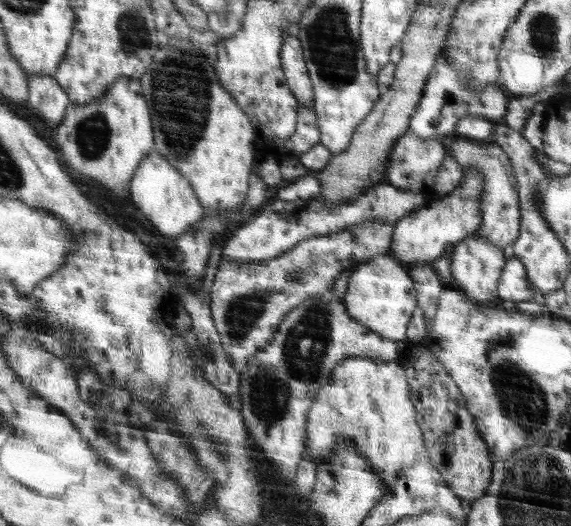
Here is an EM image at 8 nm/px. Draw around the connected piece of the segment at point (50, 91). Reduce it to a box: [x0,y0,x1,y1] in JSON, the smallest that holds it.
[29,73,71,128]

